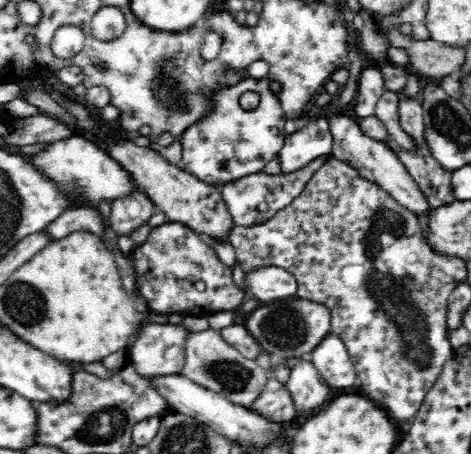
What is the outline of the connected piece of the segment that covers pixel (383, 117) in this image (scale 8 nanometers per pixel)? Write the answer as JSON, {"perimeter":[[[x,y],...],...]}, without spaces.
{"perimeter":[[[386,89],[376,103],[375,114],[386,126],[390,139],[396,142],[400,149],[414,153],[416,152],[416,146],[414,146],[416,142],[400,128],[398,100],[398,92]]]}

